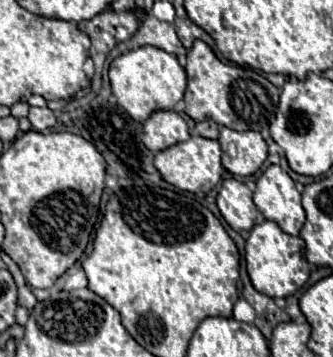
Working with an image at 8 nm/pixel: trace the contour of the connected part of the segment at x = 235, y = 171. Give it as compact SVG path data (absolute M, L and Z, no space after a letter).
M220 127L220 145L227 149L229 144L236 143L238 155L230 157L225 152L222 154L221 163L232 175L248 177L254 175L262 163L268 159L268 145L256 131L232 131L228 127Z

